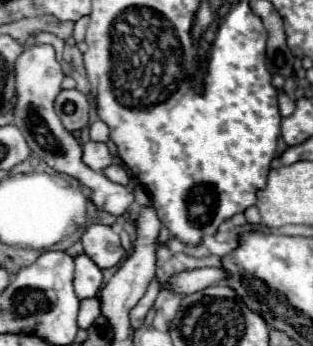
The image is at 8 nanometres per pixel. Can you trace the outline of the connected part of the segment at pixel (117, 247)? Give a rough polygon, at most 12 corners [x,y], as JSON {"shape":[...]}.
{"shape":[[89,225],[81,237],[85,253],[101,269],[125,257],[119,233]]}

